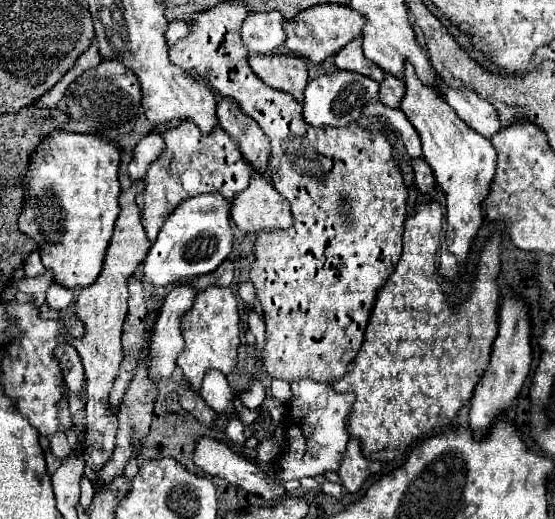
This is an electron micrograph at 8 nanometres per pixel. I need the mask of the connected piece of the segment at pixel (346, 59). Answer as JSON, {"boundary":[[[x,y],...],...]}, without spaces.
{"boundary":[[[359,38],[351,40],[343,50],[339,50],[335,54],[335,64],[339,70],[349,70],[349,72],[357,72],[363,76],[371,76],[379,84],[385,80],[385,72],[377,64],[371,64],[371,60],[367,60],[363,56]]]}

